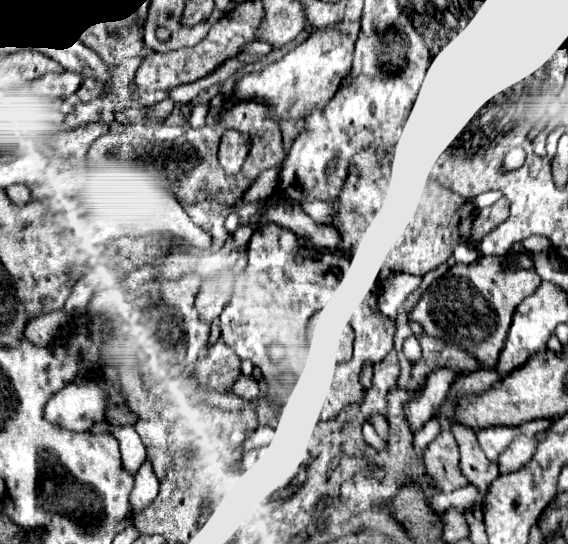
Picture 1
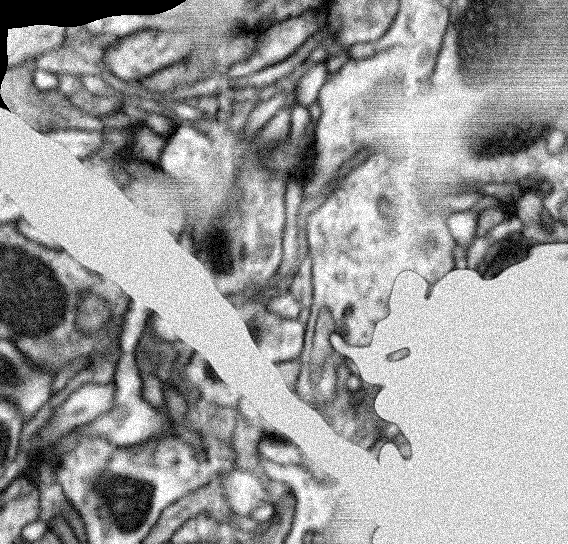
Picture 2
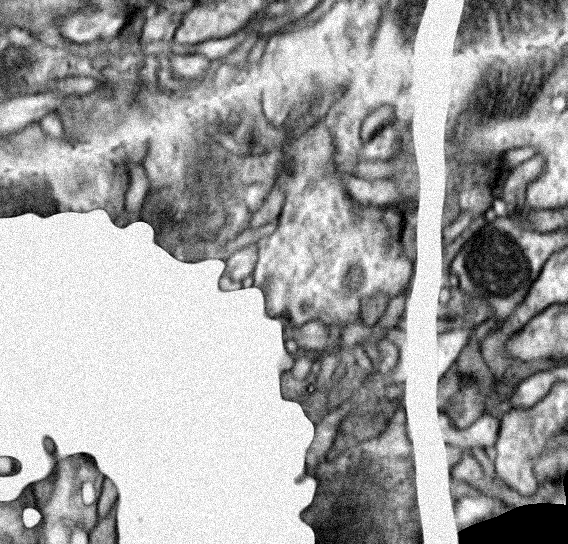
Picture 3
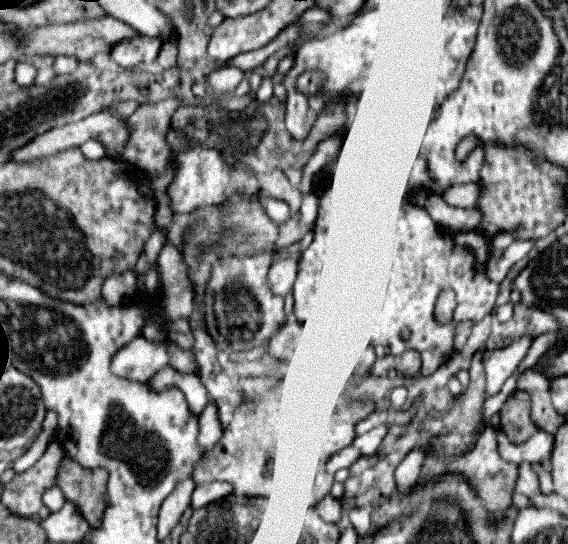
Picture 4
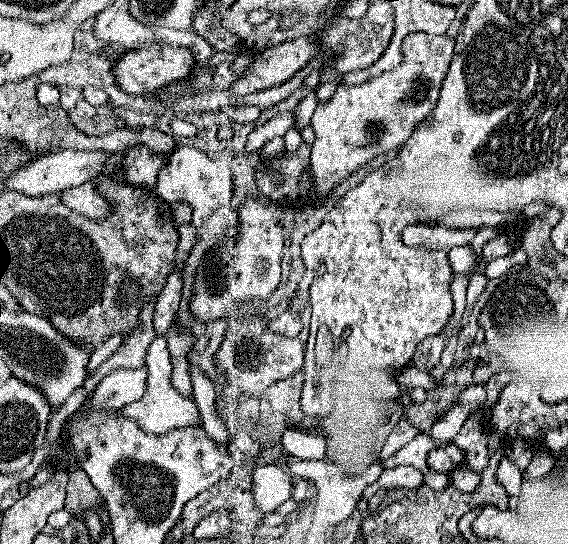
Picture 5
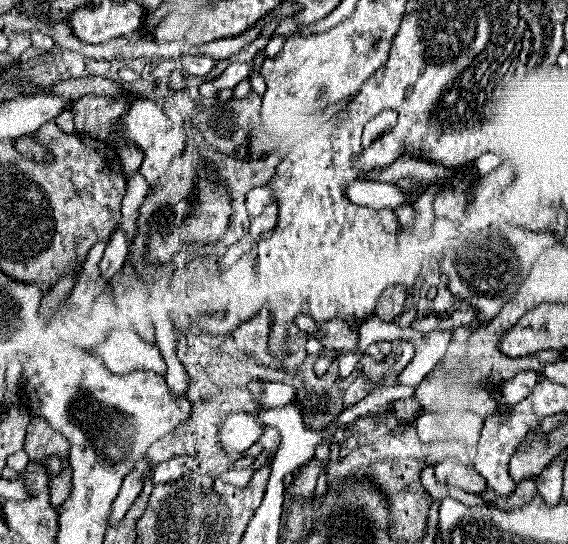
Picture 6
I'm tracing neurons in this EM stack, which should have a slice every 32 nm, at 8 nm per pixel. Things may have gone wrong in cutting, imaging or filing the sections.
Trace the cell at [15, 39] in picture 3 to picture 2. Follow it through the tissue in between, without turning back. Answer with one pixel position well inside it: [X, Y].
[97, 86]

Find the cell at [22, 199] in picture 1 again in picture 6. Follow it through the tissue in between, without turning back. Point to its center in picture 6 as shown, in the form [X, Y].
[65, 123]

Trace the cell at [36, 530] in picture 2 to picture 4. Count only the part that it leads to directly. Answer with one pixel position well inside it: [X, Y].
[54, 499]

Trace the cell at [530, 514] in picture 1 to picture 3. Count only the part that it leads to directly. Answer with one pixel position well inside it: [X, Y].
[524, 432]

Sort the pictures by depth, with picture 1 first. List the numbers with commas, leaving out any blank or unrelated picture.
1, 4, 3, 6, 5, 2

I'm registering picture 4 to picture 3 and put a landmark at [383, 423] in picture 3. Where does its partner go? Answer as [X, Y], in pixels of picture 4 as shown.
[471, 442]

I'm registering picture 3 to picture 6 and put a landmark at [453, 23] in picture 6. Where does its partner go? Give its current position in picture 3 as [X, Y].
[468, 25]

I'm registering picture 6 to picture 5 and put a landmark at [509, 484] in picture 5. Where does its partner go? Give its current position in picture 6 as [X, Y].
[471, 433]

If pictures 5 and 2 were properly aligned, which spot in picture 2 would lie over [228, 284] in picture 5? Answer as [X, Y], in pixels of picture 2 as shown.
[233, 261]

